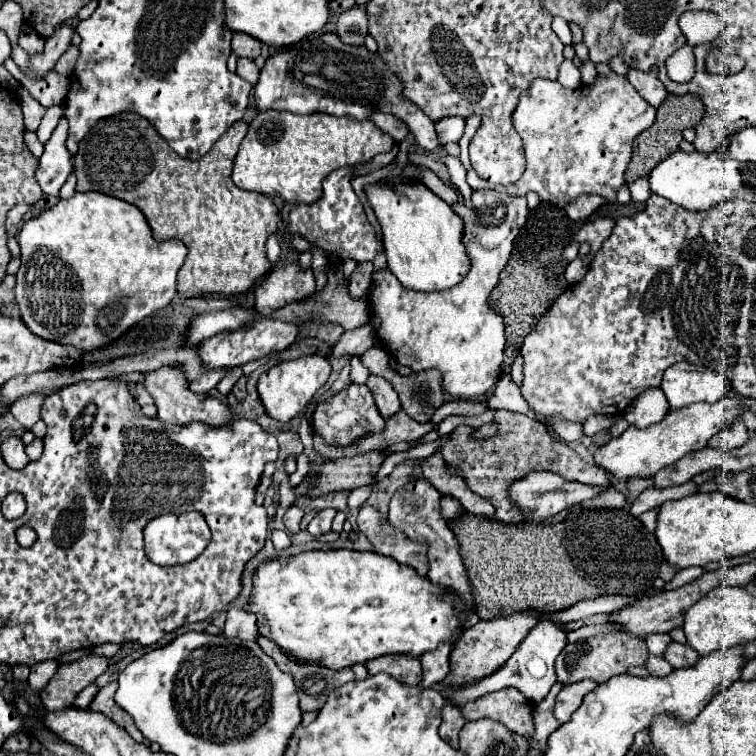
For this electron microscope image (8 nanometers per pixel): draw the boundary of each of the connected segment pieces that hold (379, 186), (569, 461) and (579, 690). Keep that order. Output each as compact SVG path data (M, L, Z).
M378 181L364 187L384 233L388 269L396 279L416 291L442 291L458 285L468 273L468 257L462 245L462 219L430 187L414 181Z
M500 409L494 417L494 421L500 425L500 433L488 441L472 439L470 427L456 427L450 435L450 441L444 445L442 455L450 467L456 469L458 475L462 475L468 483L468 487L478 493L480 497L488 499L496 507L496 519L504 523L520 523L524 517L518 513L516 507L512 507L508 499L508 487L516 481L526 477L530 471L554 471L560 473L566 479L582 481L590 485L608 485L606 471L596 465L586 465L564 441L554 439L548 427L536 419L530 419L528 415L514 413Z
M584 679L580 683L572 683L572 685L564 685L562 691L558 693L556 697L556 705L554 705L554 717L560 721L560 723L566 723L572 713L580 707L582 703L582 697L586 693L590 693L592 689L596 687L594 681L590 679Z

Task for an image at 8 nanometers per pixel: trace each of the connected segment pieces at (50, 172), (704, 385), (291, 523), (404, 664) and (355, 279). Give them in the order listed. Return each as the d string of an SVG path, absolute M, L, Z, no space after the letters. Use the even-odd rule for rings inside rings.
M62 115L58 121L58 127L54 129L48 143L44 145L44 153L38 161L36 181L40 183L46 195L58 195L60 187L64 185L66 177L72 171L72 155L64 145L66 137L68 137L68 121Z
M684 361L672 365L664 373L660 389L664 391L670 409L682 409L700 401L716 403L732 387L724 375Z
M292 505L292 507L286 511L286 515L284 515L284 525L288 527L288 531L298 533L298 531L300 531L300 519L302 519L302 517L304 517L304 509Z
M384 655L378 659L372 659L366 663L368 673L388 673L396 681L404 685L418 685L422 679L422 667L420 659L410 657L410 655Z
M362 261L358 263L358 267L354 269L354 273L350 275L350 295L352 297L362 297L366 295L368 291L368 285L370 285L370 275L374 271L374 265L372 261Z

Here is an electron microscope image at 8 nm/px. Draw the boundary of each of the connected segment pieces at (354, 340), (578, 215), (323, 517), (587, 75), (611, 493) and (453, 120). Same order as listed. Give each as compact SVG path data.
M370 323L362 325L360 329L354 329L354 331L346 331L340 339L340 343L332 349L332 357L342 357L342 355L362 355L366 353L372 345L374 345L374 331L372 327L368 327Z
M582 195L582 197L578 197L578 201L574 201L566 207L566 213L572 221L582 221L582 219L590 217L604 203L606 201L600 195Z
M324 509L324 511L320 511L320 513L310 521L308 533L314 535L314 537L318 537L318 535L322 535L322 533L328 533L334 515L336 515L336 509Z
M590 60L582 62L579 70L581 72L582 83L585 85L591 85L598 74L594 63L592 63Z
M610 487L610 489L606 489L606 493L584 501L582 507L588 507L588 509L622 509L622 507L626 507L626 497L622 493L618 493L614 487Z
M444 117L440 121L436 121L436 133L440 139L440 145L448 145L448 143L458 143L462 133L464 133L464 119L460 117Z

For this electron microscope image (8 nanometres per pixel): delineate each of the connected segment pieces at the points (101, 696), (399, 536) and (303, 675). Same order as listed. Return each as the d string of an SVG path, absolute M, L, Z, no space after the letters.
M110 681L110 683L102 687L102 689L98 691L98 695L94 697L90 709L100 711L100 713L112 717L112 721L116 721L120 727L124 727L124 729L140 743L140 741L144 741L144 735L140 733L140 729L136 729L136 725L132 725L132 717L128 717L128 713L124 713L124 711L120 709L120 705L117 705L116 701L114 701L117 688L117 681Z
M362 507L358 513L360 531L372 541L374 551L396 559L398 563L406 563L414 567L418 573L428 573L428 557L426 547L422 543L410 541L404 533L394 529L388 523L380 521L380 513L374 507Z
M258 635L256 643L262 647L262 651L266 655L270 655L278 663L278 667L282 671L288 671L294 675L302 711L320 711L322 705L326 703L328 695L336 691L336 679L338 679L338 687L342 687L348 681L354 681L354 673L350 667L334 671L334 669L320 667L314 663L296 661L296 659L288 657L274 641L268 641L264 635Z

